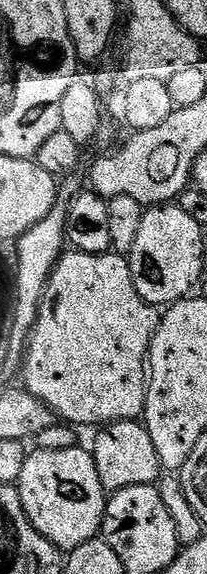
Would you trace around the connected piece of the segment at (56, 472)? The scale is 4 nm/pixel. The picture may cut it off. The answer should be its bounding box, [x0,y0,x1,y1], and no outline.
[17,446,108,550]

